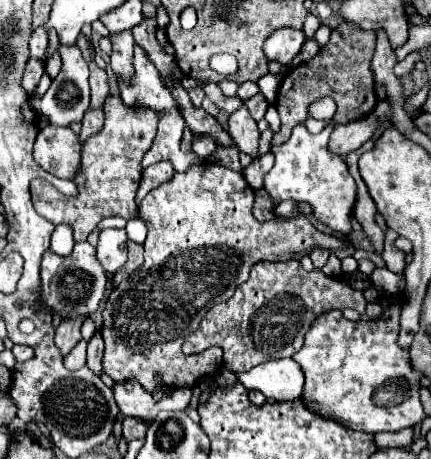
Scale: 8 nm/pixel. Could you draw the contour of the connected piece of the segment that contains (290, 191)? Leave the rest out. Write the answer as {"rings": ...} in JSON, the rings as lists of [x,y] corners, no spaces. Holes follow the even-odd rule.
{"rings":[[[302,123],[296,125],[292,131],[292,137],[286,143],[272,147],[272,153],[276,155],[276,163],[264,175],[264,189],[272,195],[274,203],[280,203],[284,199],[310,203],[314,207],[314,217],[318,221],[322,221],[324,225],[328,225],[330,229],[334,229],[338,233],[348,235],[352,231],[350,215],[352,215],[352,207],[356,201],[356,183],[354,183],[352,175],[348,173],[346,161],[328,151],[328,137],[330,137],[332,129],[334,129],[334,125],[324,127],[318,135],[310,135]],[[292,149],[300,149],[300,151],[294,151],[300,155],[298,155],[298,159],[294,157],[294,165],[288,165],[288,161],[290,161],[288,153],[292,153]]]}

